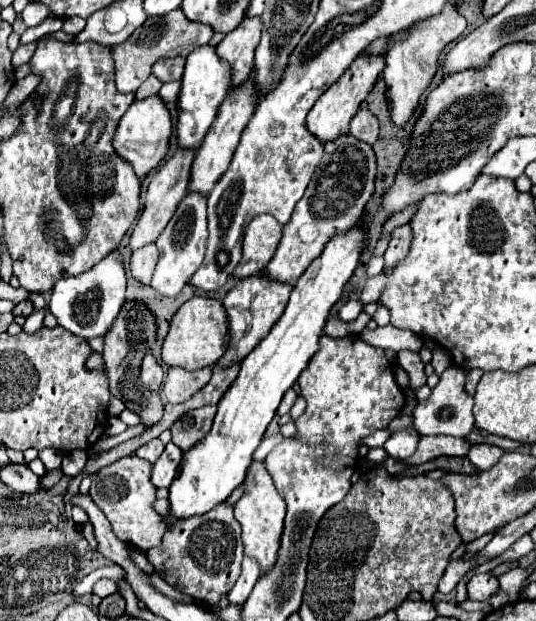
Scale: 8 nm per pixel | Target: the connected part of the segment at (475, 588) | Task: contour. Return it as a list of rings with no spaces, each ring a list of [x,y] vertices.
[[[492,573],[474,575],[468,581],[468,597],[472,601],[488,601],[498,591],[500,591],[500,583],[498,583],[498,577]]]

